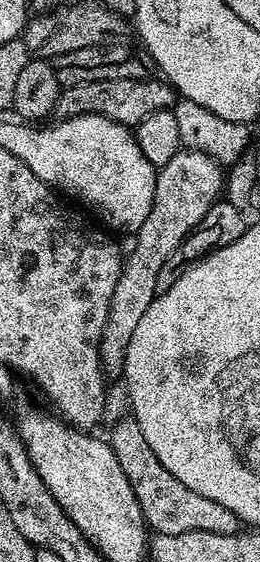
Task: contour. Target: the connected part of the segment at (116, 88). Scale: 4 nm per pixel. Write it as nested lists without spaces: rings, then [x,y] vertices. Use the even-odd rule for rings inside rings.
[[[108,78],[96,82],[76,82],[65,85],[58,93],[53,115],[58,118],[67,118],[82,114],[100,114],[112,118],[118,124],[137,126],[148,114],[164,112],[175,107],[173,105],[174,100],[176,101],[174,89],[165,79],[157,79]]]

